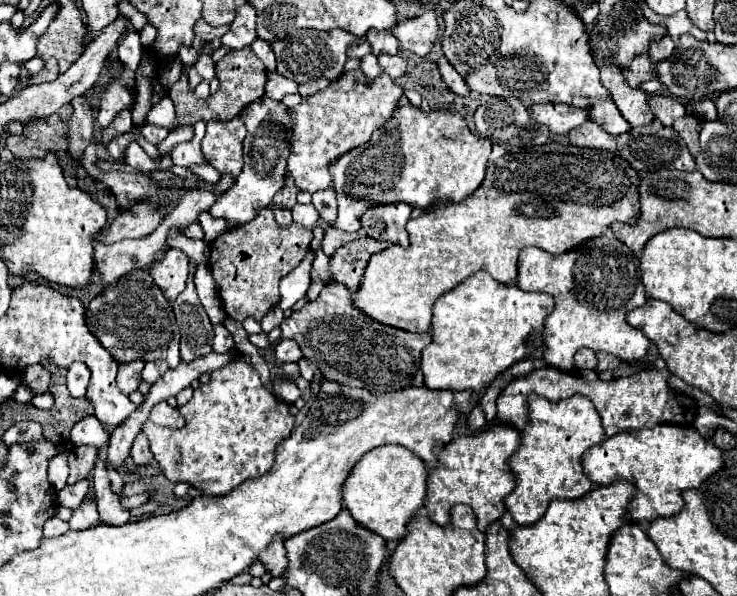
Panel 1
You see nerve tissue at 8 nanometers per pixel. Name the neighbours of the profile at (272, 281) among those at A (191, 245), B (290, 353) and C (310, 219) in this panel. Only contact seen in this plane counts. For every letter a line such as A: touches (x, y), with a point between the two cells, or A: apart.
A: touches (208, 253)
B: apart
C: touches (302, 225)

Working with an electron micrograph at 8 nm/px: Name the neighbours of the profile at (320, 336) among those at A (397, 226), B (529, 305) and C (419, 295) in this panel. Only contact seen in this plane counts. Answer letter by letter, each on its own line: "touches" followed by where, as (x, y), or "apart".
A: apart
B: touches (423, 349)
C: touches (382, 322)

